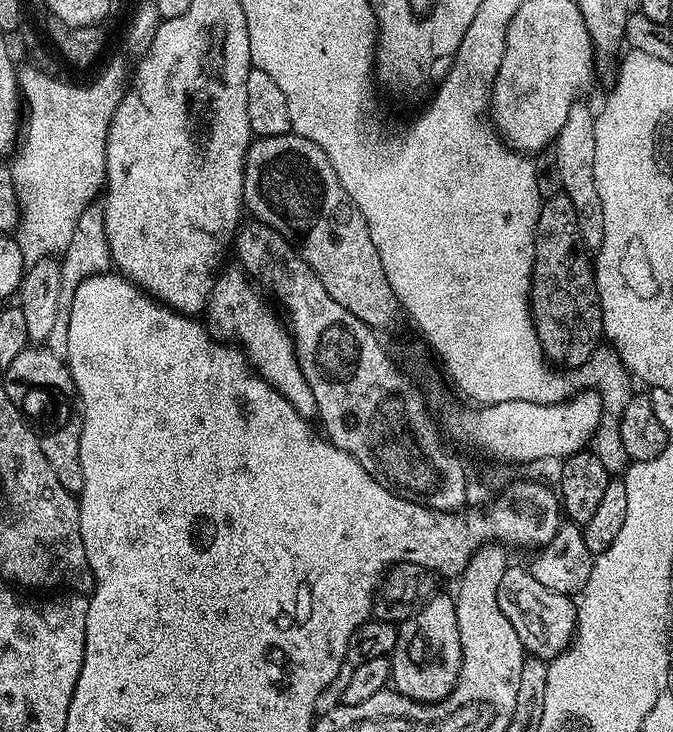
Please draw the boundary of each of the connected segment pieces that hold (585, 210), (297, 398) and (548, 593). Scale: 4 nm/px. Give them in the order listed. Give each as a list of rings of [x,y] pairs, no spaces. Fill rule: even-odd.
[[[577,102],[570,106],[566,122],[554,141],[558,154],[558,171],[562,174],[562,192],[574,204],[580,223],[580,239],[585,249],[598,250],[602,246],[602,202],[594,187],[594,122],[596,112],[588,104]]]
[[[239,267],[227,268],[217,275],[212,287],[206,309],[207,327],[213,336],[239,345],[256,375],[274,386],[274,390],[283,394],[303,416],[315,417],[318,411],[314,390],[310,390],[310,382],[306,382],[306,374],[302,374],[300,369],[296,357],[296,341],[293,340],[291,331],[286,327],[285,321],[283,324],[264,305],[263,298],[251,288],[249,277]]]
[[[509,566],[504,571],[502,586],[498,590],[498,606],[514,626],[525,653],[543,660],[562,655],[576,635],[576,604],[573,597],[555,593],[534,578],[527,567]]]

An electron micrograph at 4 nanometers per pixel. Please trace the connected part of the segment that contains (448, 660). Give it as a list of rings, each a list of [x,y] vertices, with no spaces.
[[[451,595],[436,596],[433,600],[425,599],[413,611],[412,616],[399,625],[396,646],[390,659],[392,662],[391,683],[395,691],[408,696],[412,700],[419,700],[421,704],[438,704],[454,690],[460,680],[462,666],[462,638],[460,637],[460,614],[455,599]]]

